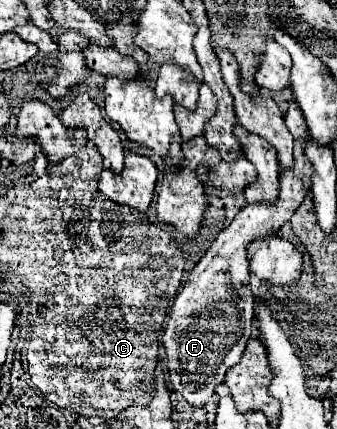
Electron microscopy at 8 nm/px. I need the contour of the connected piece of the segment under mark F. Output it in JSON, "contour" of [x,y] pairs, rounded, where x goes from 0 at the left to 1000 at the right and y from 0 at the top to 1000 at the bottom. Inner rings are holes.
{"contour":[[[861,240],[843,273],[849,296],[872,315],[872,389],[831,403],[831,445],[813,473],[754,473],[730,478],[688,520],[659,534],[588,618],[564,632],[564,646],[516,711],[504,720],[499,762],[487,767],[487,809],[499,837],[504,888],[522,916],[534,916],[570,949],[605,949],[635,921],[635,907],[665,893],[665,869],[677,855],[712,841],[730,795],[748,772],[754,739],[754,688],[736,664],[742,627],[730,618],[730,571],[766,552],[789,552],[801,538],[825,538],[896,473],[920,441],[920,380],[902,361],[902,333],[914,319],[908,277],[890,263],[884,240]],[[671,636],[682,641],[694,674],[712,697],[694,697],[671,674]]]}

